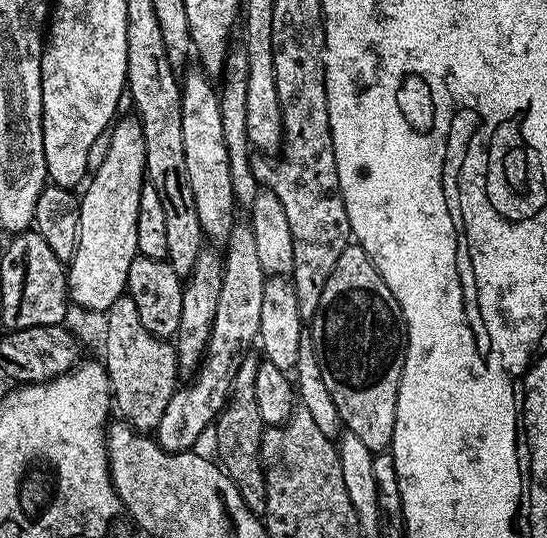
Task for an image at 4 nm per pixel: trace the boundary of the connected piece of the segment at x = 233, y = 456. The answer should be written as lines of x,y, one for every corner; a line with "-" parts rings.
245,352
240,358
229,398
226,406
215,419
214,430
216,429
216,443
220,453
218,459
221,466
239,489
249,509
260,517
267,509
267,473
260,454
261,437
266,424
260,415
260,407
256,401
256,376
262,361
257,352
256,354
252,352

